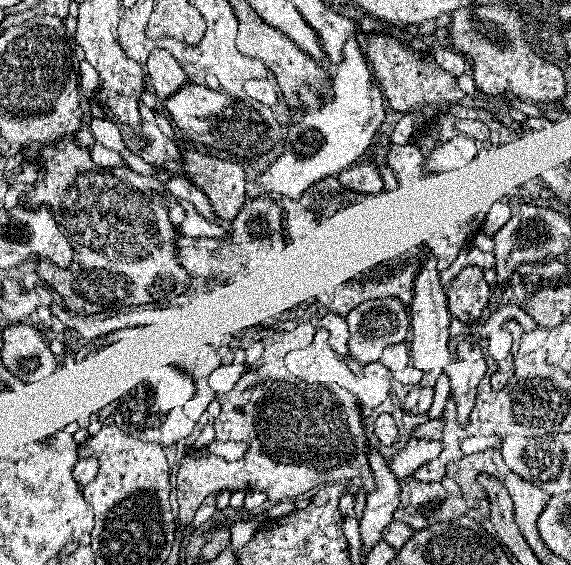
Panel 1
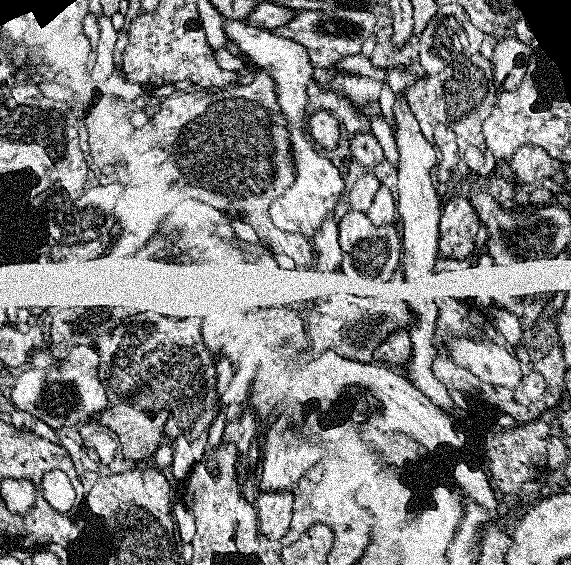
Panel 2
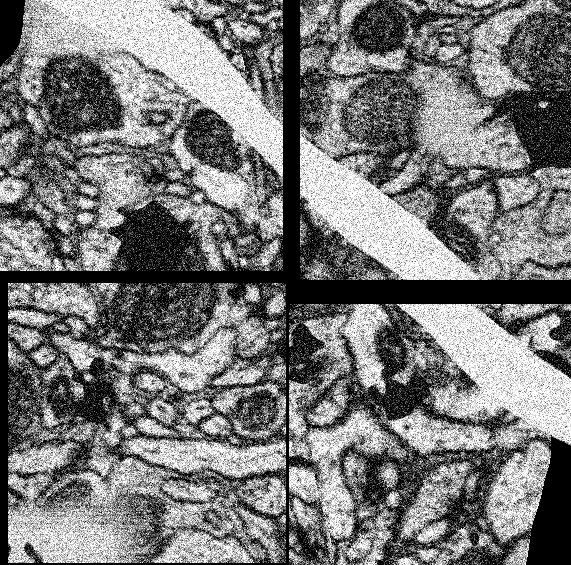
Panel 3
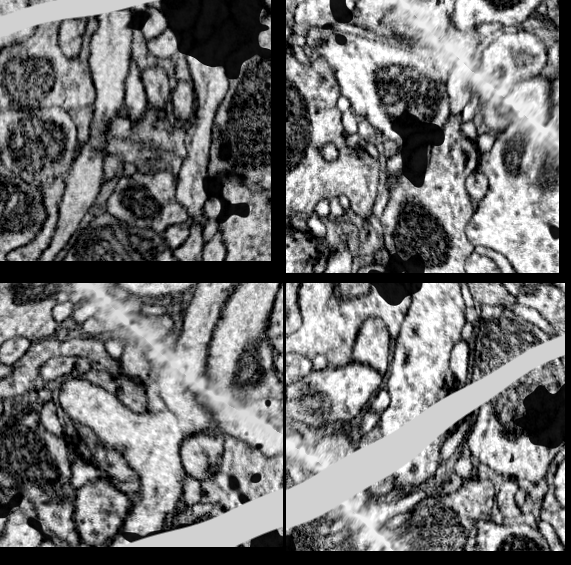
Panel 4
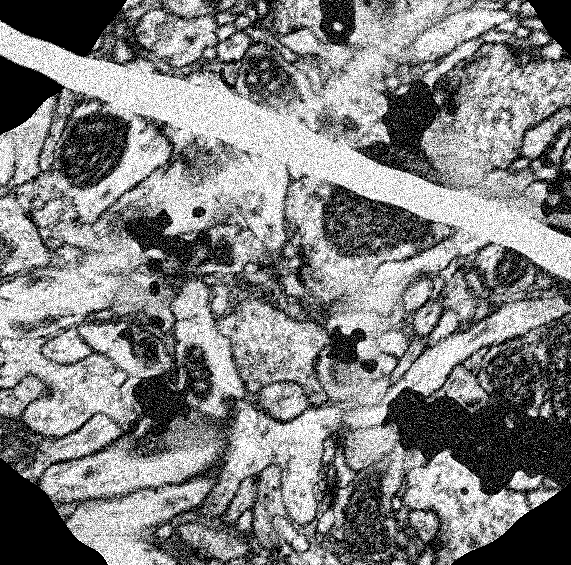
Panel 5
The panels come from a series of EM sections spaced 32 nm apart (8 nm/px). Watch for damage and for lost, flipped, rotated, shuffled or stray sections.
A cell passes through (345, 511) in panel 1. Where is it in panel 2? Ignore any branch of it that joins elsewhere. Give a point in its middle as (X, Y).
(227, 62)

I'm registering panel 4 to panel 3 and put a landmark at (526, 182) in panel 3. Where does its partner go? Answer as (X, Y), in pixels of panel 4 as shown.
(382, 335)

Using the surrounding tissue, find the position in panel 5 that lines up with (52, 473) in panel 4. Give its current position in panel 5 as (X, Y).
(359, 496)

